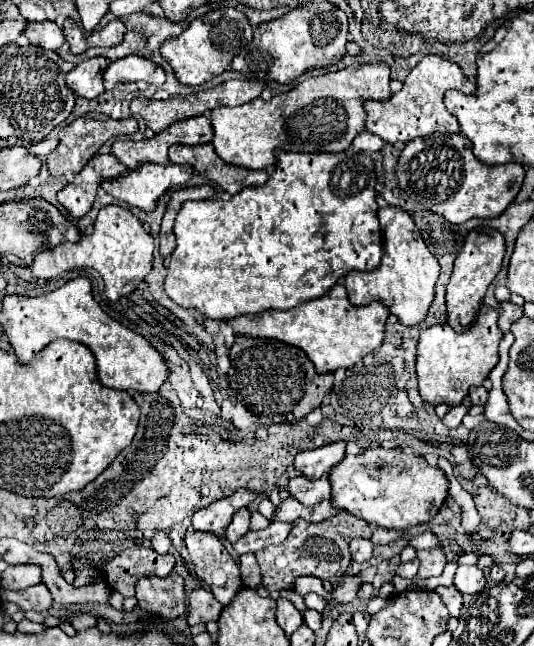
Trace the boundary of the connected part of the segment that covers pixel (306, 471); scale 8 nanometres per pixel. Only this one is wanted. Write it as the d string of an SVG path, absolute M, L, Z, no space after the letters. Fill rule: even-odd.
M345 442L327 444L315 450L305 450L295 456L295 470L309 480L317 480L327 474L335 464L339 464L345 456Z

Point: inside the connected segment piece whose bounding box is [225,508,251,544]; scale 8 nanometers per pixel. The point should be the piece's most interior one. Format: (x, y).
(239, 525)

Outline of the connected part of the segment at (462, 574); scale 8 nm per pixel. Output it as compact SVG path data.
M459 566L453 584L461 594L479 594L485 588L485 574L477 566Z

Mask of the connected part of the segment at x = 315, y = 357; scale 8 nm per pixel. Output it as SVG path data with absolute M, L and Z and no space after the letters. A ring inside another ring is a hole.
M335 284L327 294L317 300L303 302L291 310L267 310L263 314L251 316L237 316L227 320L233 328L235 336L247 338L271 338L283 344L291 344L301 348L309 360L315 364L319 374L335 372L339 368L351 368L367 354L371 354L383 342L385 320L389 312L383 304L371 302L367 306L353 306L347 300L347 292L343 284Z

